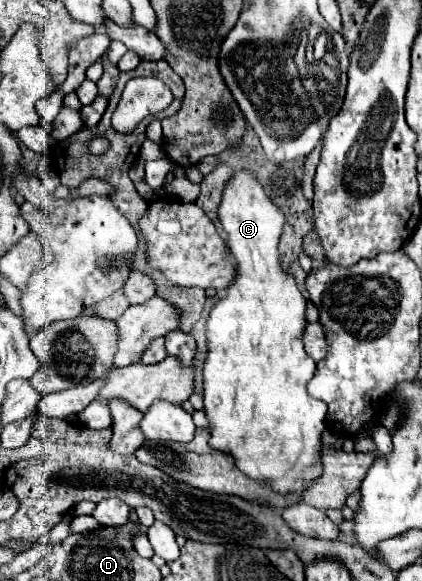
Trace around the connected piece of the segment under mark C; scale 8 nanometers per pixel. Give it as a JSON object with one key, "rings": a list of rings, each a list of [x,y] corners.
{"rings":[[[241,170],[237,172],[225,186],[223,192],[223,202],[219,206],[219,224],[221,230],[225,234],[225,242],[231,250],[231,254],[237,260],[237,276],[233,280],[233,284],[227,288],[227,296],[221,298],[217,302],[217,306],[211,310],[211,316],[207,320],[207,340],[209,340],[209,350],[207,350],[207,358],[203,364],[203,384],[205,384],[205,416],[209,420],[209,428],[211,428],[211,446],[223,454],[231,454],[237,468],[247,474],[249,478],[257,480],[257,482],[265,482],[271,486],[271,490],[279,492],[279,494],[287,494],[287,492],[301,492],[307,486],[311,486],[319,474],[323,472],[321,462],[319,462],[319,454],[321,454],[321,434],[325,430],[325,414],[327,414],[327,406],[321,400],[315,400],[307,394],[307,382],[313,378],[313,370],[315,370],[315,362],[305,354],[303,350],[303,330],[305,330],[305,298],[301,296],[295,280],[279,266],[279,252],[277,252],[277,244],[283,232],[283,214],[281,210],[265,196],[263,188],[259,186],[259,182],[255,180],[255,176],[249,170]]]}

